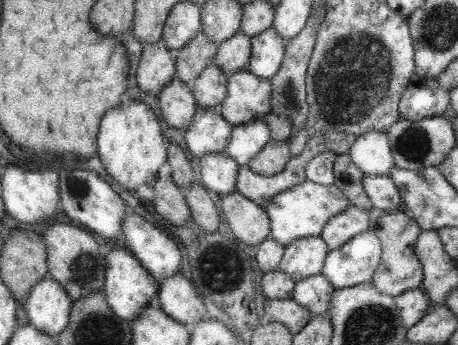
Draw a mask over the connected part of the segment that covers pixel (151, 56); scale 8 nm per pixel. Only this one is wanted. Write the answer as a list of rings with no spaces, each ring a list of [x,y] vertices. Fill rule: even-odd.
[[[156,44],[141,46],[135,79],[142,92],[155,98],[170,81],[170,73],[174,75],[174,59],[170,63],[170,53],[166,47],[156,47]]]

